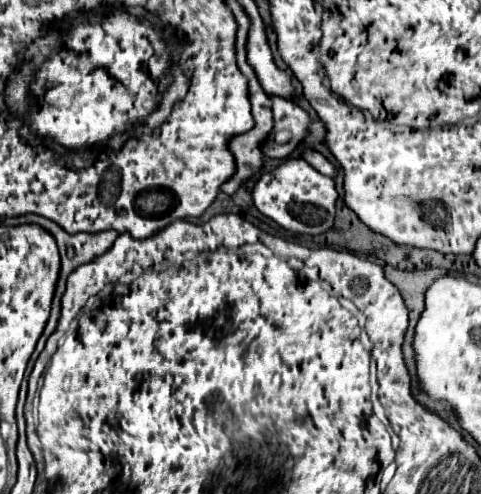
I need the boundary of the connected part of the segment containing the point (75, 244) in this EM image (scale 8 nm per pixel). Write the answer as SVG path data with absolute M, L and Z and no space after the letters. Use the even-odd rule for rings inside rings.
M36 217L36 223L48 229L56 241L60 241L60 273L72 273L78 265L92 261L96 255L102 255L112 247L118 233L104 231L104 233L74 233L68 235L60 225L48 221L46 217Z

